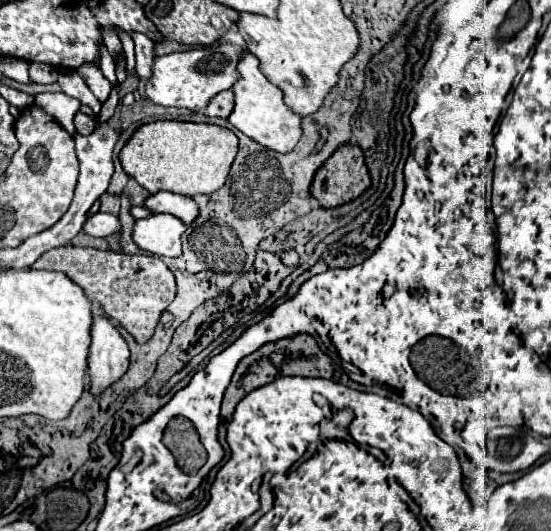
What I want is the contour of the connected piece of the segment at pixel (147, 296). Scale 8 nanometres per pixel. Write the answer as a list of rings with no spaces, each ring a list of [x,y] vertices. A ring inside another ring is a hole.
[[[58,247],[44,253],[32,269],[42,271],[60,271],[70,277],[76,285],[80,285],[92,299],[100,303],[106,315],[122,325],[138,343],[146,343],[166,311],[166,307],[174,301],[176,283],[172,271],[160,257],[150,255],[126,255],[114,251],[100,249],[82,249],[82,247]]]

